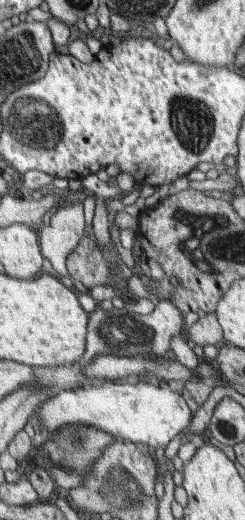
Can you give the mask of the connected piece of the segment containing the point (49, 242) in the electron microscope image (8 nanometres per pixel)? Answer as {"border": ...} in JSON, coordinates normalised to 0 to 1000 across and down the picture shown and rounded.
{"border":[[[314,387],[298,396],[237,402],[212,415],[200,435],[167,435],[176,494],[192,496],[192,504],[241,531],[273,531],[273,494],[343,454],[339,408],[339,387]]]}

